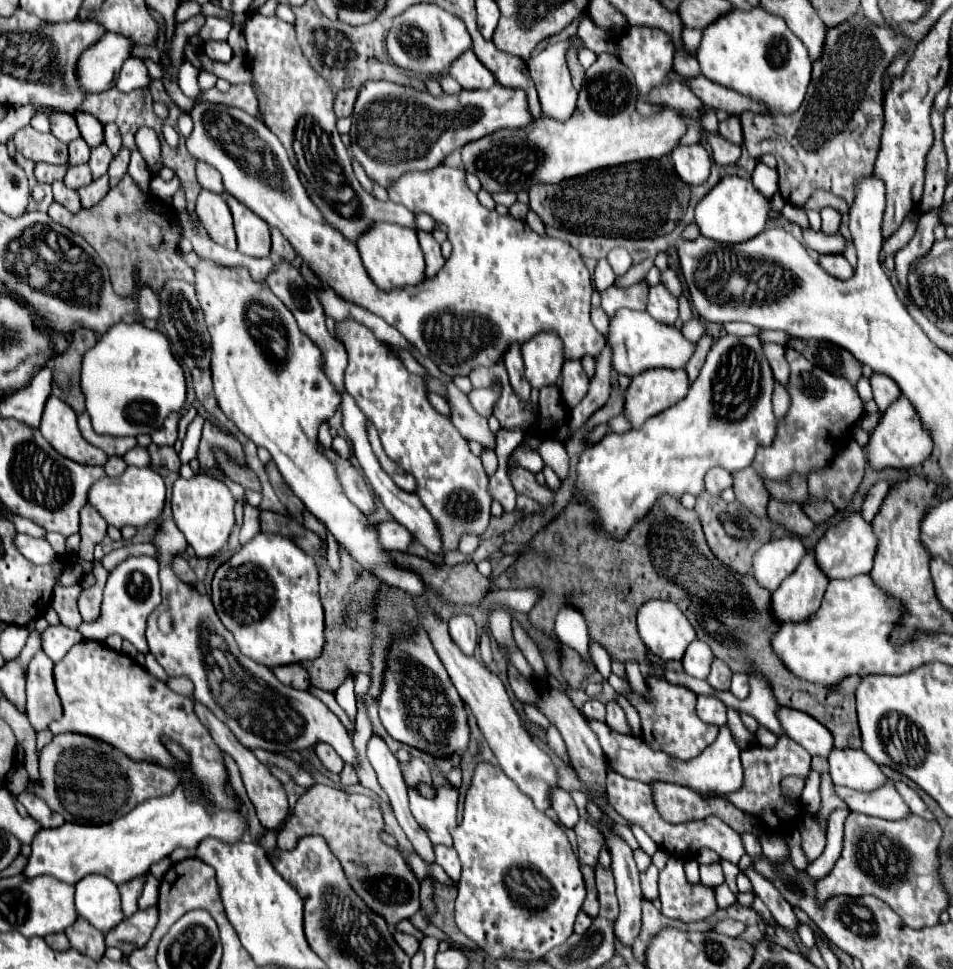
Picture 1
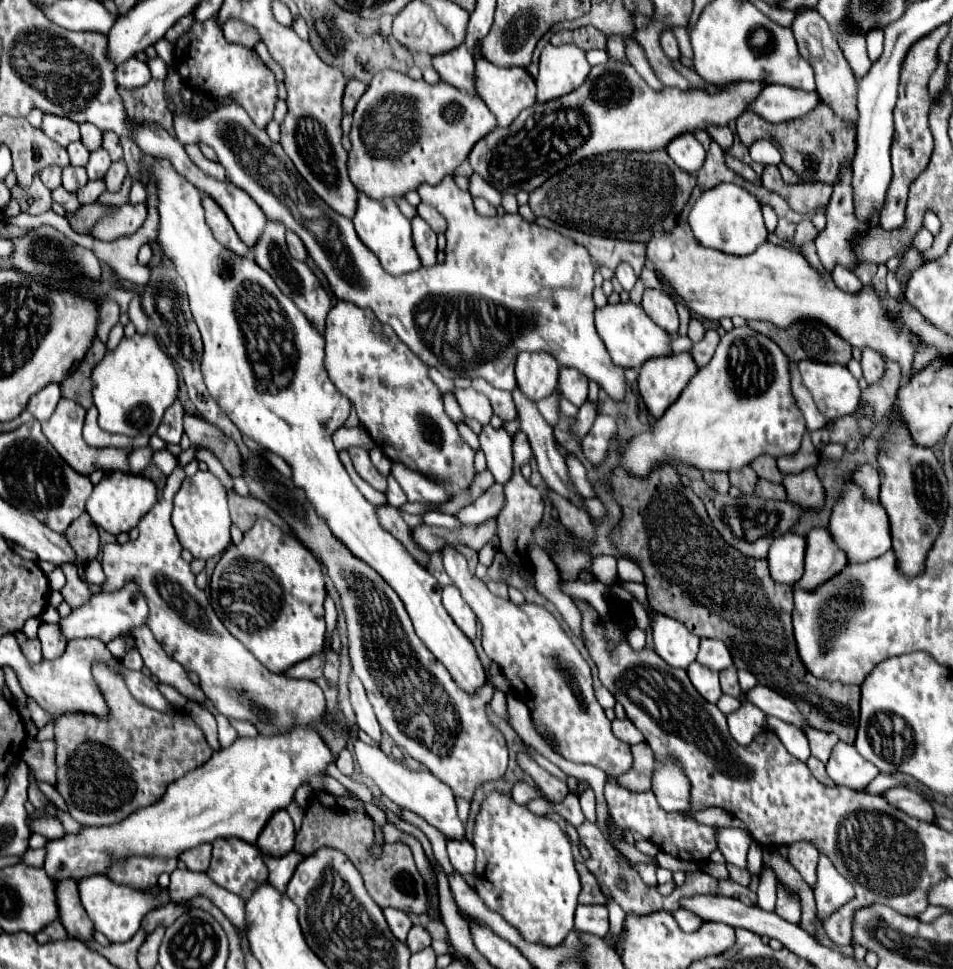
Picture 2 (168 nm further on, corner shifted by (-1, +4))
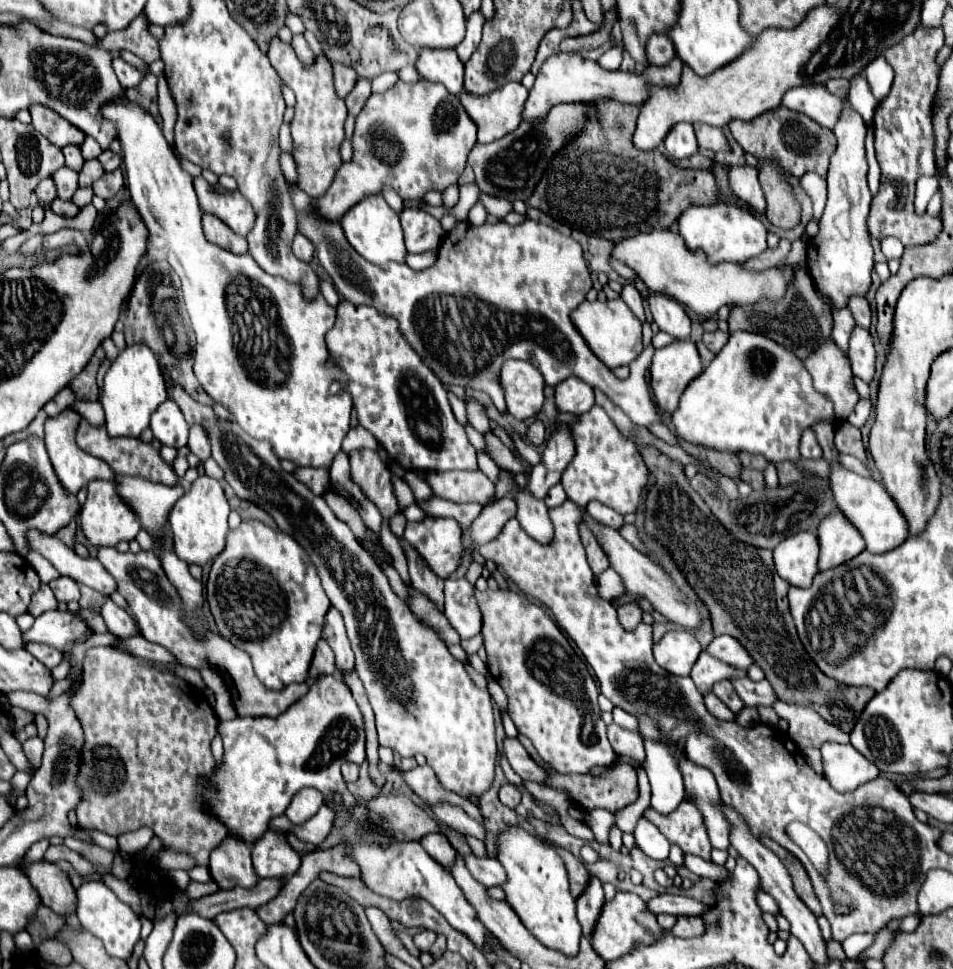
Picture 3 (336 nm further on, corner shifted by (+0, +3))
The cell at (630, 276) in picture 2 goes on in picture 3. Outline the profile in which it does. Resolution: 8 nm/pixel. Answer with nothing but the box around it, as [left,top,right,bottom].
[622,284,646,322]

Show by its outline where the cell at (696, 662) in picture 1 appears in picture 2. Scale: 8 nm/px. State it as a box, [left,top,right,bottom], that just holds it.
[697,639,733,671]

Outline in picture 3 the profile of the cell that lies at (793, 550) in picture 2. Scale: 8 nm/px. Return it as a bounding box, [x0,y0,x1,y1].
[774,532,818,588]

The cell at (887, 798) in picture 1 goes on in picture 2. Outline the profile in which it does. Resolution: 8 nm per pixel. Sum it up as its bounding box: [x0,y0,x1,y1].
[885,787,935,821]

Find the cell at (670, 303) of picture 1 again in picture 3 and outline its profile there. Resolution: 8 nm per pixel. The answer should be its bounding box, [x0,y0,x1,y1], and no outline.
[648,294,690,340]

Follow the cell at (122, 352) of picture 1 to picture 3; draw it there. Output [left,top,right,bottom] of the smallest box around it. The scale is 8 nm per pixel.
[100,344,168,438]

